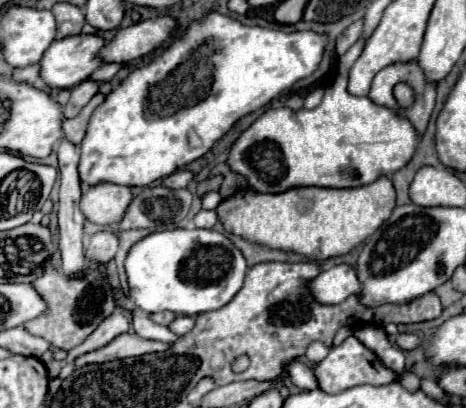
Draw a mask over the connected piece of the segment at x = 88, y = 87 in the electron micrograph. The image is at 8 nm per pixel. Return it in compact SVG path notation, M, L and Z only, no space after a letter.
M84 80L78 86L74 86L72 96L70 96L70 100L68 100L66 108L64 108L64 116L74 118L88 104L88 100L98 92L98 86L100 84L96 80Z

